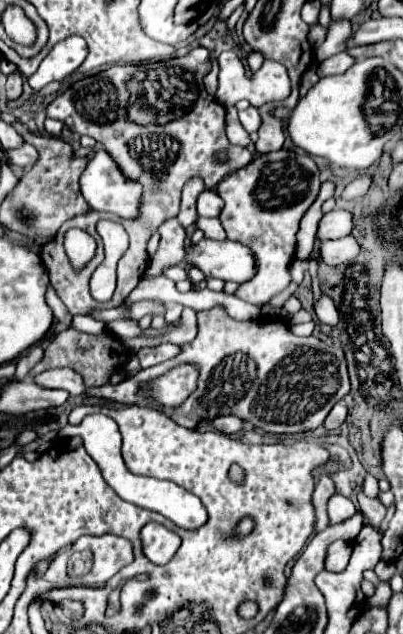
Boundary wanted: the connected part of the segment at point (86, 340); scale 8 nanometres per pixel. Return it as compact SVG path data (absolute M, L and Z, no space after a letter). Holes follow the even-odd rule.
M64 329L50 341L50 345L44 351L42 361L30 369L30 377L36 377L38 373L56 369L56 367L72 367L78 373L82 373L86 387L106 385L106 383L110 383L110 375L120 371L122 365L126 365L126 361L128 361L128 351L124 349L122 341L118 337L114 337L108 329L100 335L88 335L88 333L82 333L76 329ZM94 379L100 379L100 381L94 381Z

